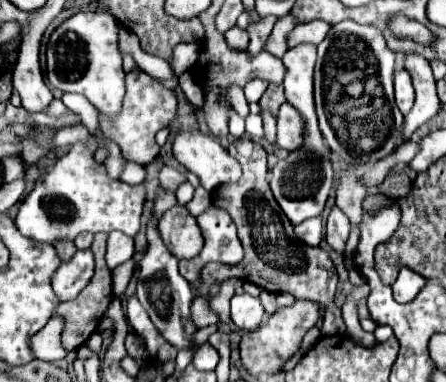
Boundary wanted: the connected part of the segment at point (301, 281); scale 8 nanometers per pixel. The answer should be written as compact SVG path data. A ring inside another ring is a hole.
M242 137L228 145L228 153L240 161L242 179L236 183L220 185L212 193L212 197L214 197L214 203L226 209L232 221L236 223L238 239L244 247L244 259L238 265L224 265L224 263L204 265L198 297L208 297L208 289L212 289L214 283L236 277L236 279L254 283L260 289L270 291L270 293L290 293L296 299L310 299L310 301L320 303L322 307L326 307L322 335L344 335L346 325L342 321L342 313L332 301L336 283L338 283L338 273L326 251L322 251L320 247L308 247L296 239L294 225L282 213L266 181L266 173L268 173L266 149Z

